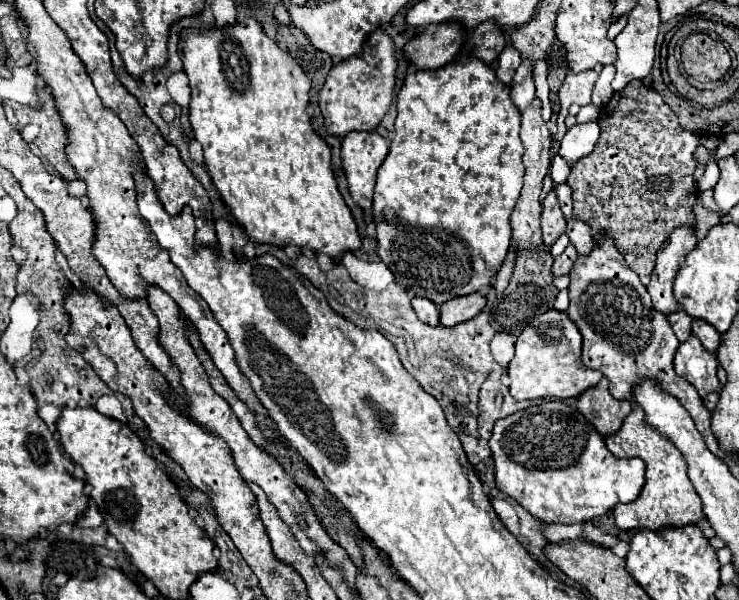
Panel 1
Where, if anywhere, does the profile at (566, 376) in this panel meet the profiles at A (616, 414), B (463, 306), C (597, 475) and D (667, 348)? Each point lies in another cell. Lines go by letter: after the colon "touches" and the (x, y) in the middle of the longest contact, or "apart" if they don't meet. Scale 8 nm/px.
A: touches (591, 387)
B: apart
C: touches (553, 398)
D: touches (581, 346)

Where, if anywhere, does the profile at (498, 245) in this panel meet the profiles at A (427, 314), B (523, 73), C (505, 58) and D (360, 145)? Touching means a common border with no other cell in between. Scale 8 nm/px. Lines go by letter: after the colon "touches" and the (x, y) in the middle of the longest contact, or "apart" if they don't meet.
A: touches (427, 299)
B: touches (513, 100)
C: touches (497, 77)
D: touches (376, 175)

